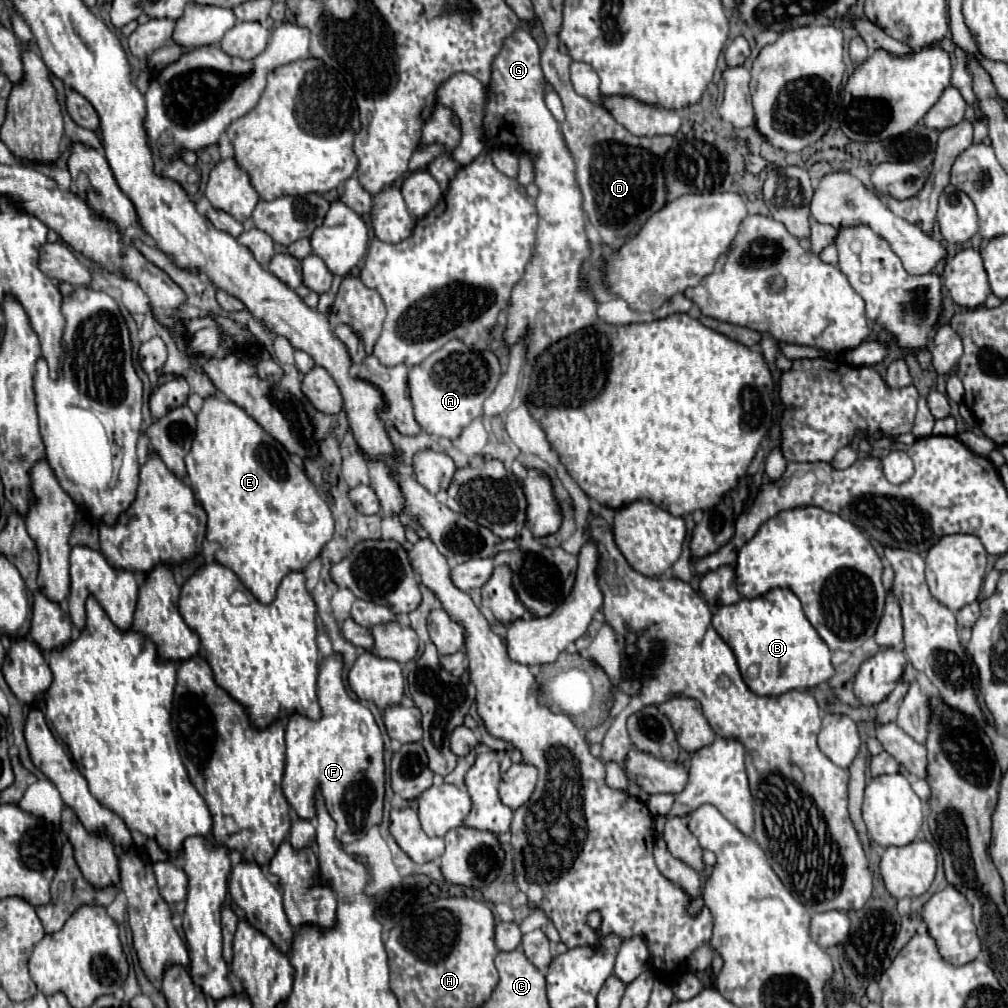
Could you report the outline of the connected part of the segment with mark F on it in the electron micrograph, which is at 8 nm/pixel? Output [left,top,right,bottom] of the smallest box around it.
[282,655,384,845]

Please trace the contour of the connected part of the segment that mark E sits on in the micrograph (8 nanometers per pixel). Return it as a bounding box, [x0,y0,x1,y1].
[186,397,332,605]

